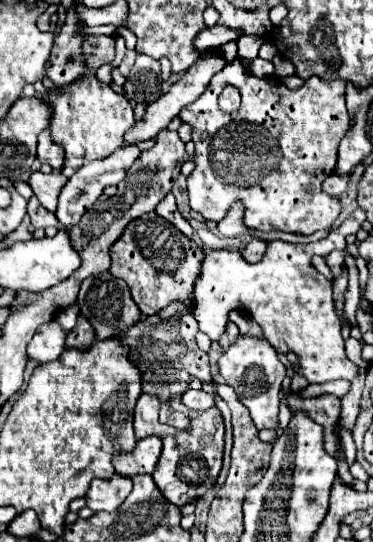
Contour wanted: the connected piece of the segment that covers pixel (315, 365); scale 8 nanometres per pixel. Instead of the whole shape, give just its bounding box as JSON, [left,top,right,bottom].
[195,240,357,382]

